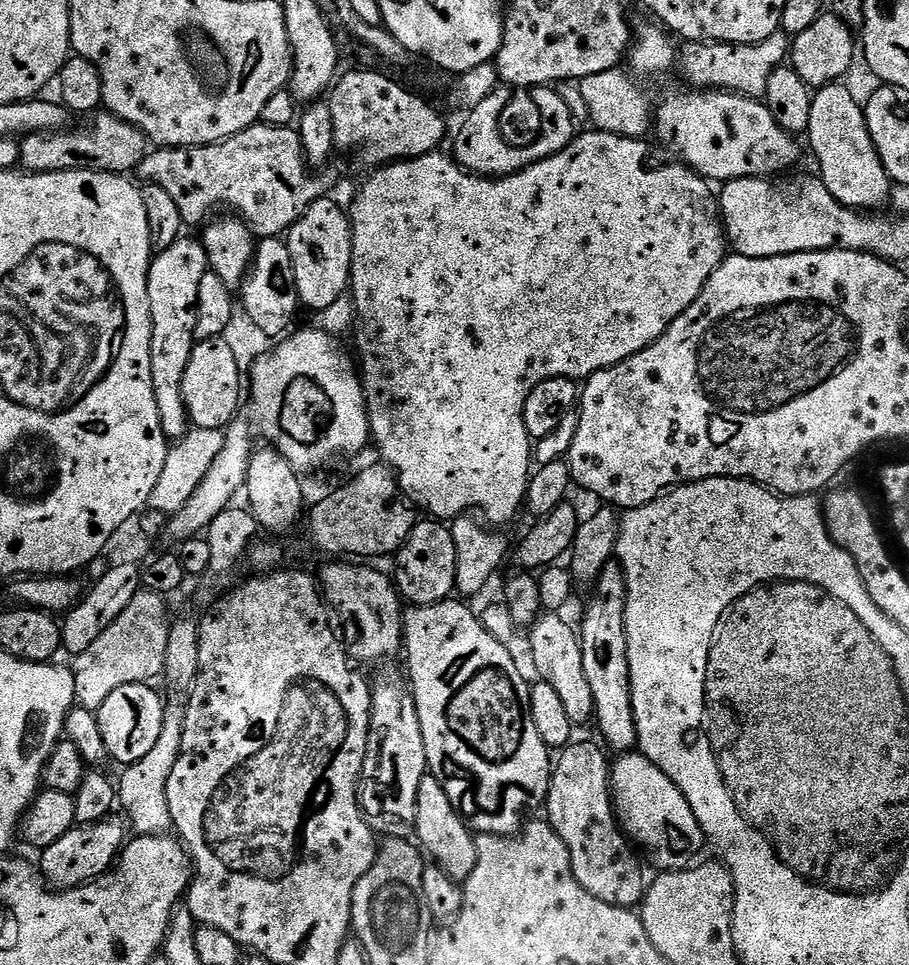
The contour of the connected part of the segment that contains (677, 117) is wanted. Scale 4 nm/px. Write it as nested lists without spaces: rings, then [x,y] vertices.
[[[688,90],[692,92],[672,92],[654,108],[654,135],[673,152],[679,163],[689,167],[709,182],[727,182],[738,178],[762,176],[776,178],[787,168],[792,168],[800,160],[797,137],[788,132],[774,118],[767,103],[751,96],[741,96],[738,92],[723,90]]]

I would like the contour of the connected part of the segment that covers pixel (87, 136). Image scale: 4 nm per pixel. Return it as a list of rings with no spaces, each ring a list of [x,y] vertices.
[[[107,110],[91,113],[90,120],[92,124],[85,128],[27,133],[20,140],[19,167],[29,174],[74,172],[77,168],[84,168],[87,172],[135,173],[150,151],[150,141],[143,130]]]

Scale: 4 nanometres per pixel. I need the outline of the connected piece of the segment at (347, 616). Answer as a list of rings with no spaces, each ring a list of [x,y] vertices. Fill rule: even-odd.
[[[332,562],[322,576],[322,595],[330,605],[331,611],[340,615],[344,623],[342,639],[353,661],[384,660],[402,648],[402,597],[394,583],[393,577],[376,568],[359,568],[356,562]]]

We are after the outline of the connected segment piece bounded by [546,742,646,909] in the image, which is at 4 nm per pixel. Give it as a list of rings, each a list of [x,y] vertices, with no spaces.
[[[573,742],[555,757],[546,819],[558,838],[566,842],[578,883],[594,894],[594,898],[610,906],[635,909],[644,899],[646,879],[632,853],[633,845],[616,815],[609,757],[604,757],[605,749],[596,744]]]

